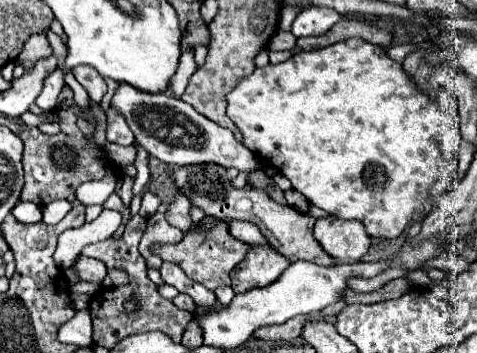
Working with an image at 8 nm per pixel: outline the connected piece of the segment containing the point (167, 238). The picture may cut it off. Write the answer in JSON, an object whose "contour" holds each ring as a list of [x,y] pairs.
{"contour":[[[156,212],[156,214],[150,216],[146,222],[148,222],[148,228],[146,228],[144,238],[142,238],[142,244],[140,244],[140,254],[144,256],[148,268],[160,270],[162,260],[150,252],[150,244],[154,244],[154,242],[174,244],[174,242],[180,242],[184,234],[182,234],[178,228],[170,226],[170,224],[166,222],[166,218],[164,218],[162,212]]]}

